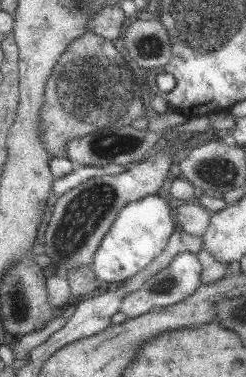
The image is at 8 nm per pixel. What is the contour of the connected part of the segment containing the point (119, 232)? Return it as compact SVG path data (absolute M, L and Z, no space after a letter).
M159 194L129 202L119 210L114 226L111 226L110 232L103 237L102 244L95 253L91 270L103 287L120 285L141 272L163 252L170 237L177 233L173 231L174 228L178 227L171 217L169 203Z

